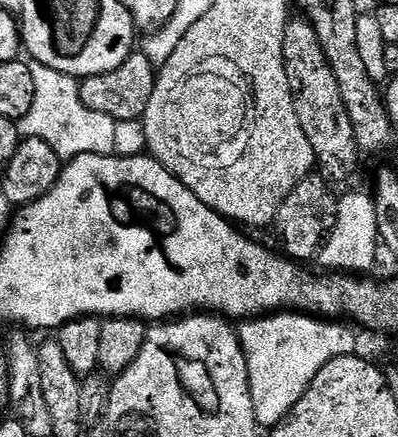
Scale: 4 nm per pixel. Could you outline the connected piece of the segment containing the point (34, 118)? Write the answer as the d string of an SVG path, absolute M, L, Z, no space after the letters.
M37 61L28 63L34 82L35 96L31 109L18 121L22 137L39 138L47 142L63 160L70 160L83 154L95 153L100 156L113 154L116 121L109 115L99 114L82 104L80 85L72 77L51 70Z

